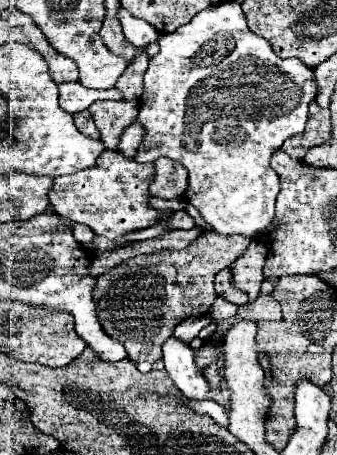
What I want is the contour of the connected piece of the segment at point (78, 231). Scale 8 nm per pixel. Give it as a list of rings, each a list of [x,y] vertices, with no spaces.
[[[75,224],[75,226],[73,226],[73,236],[75,236],[75,240],[77,240],[79,244],[85,244],[85,242],[91,242],[95,234],[93,234],[89,228],[85,228],[85,226],[81,226],[81,224]]]

